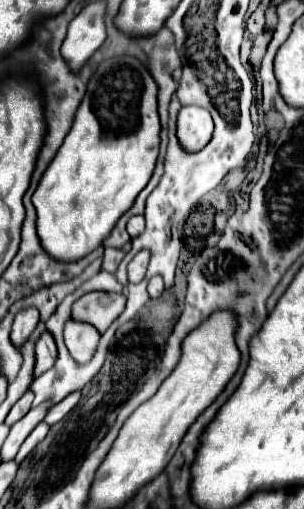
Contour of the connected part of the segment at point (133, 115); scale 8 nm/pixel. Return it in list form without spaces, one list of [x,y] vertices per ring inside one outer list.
[[[114,56],[114,58],[106,58],[98,64],[94,76],[90,78],[88,82],[88,90],[76,110],[76,116],[74,116],[74,122],[72,122],[72,128],[70,132],[66,134],[64,138],[64,144],[60,146],[58,154],[54,156],[52,164],[48,166],[48,170],[44,172],[34,196],[32,196],[32,204],[38,212],[38,236],[40,236],[40,242],[42,246],[54,256],[54,258],[60,258],[60,260],[66,260],[66,262],[72,262],[72,260],[78,260],[78,258],[84,258],[86,254],[90,254],[96,246],[102,244],[102,240],[112,232],[114,224],[118,222],[118,218],[134,204],[136,196],[140,194],[140,190],[148,184],[148,180],[152,178],[152,172],[156,168],[156,160],[158,160],[158,152],[160,152],[160,120],[158,120],[158,84],[154,82],[154,78],[148,74],[148,68],[134,56]]]

